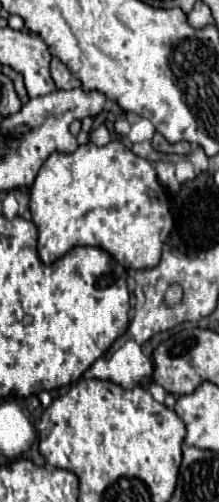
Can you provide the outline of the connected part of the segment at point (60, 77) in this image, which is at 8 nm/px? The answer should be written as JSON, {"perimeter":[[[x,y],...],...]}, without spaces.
{"perimeter":[[[52,57],[52,79],[56,83],[58,89],[74,89],[74,87],[80,87],[82,83],[78,81],[78,77],[58,59],[58,57]]]}

